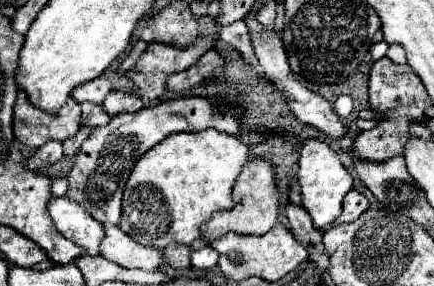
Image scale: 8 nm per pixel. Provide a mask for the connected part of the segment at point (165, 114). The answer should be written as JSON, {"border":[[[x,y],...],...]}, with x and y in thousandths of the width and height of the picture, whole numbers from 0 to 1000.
{"border":[[[408,343],[366,357],[343,378],[325,378],[306,399],[279,399],[256,413],[242,448],[214,448],[205,483],[191,497],[187,531],[173,552],[168,587],[154,608],[154,685],[177,699],[219,769],[274,783],[279,762],[279,685],[293,643],[293,622],[311,580],[311,566],[385,483],[399,462],[463,462],[477,448],[495,448],[518,469],[546,476],[555,462],[551,413],[565,378],[555,364],[528,350],[491,350],[491,343]]]}

